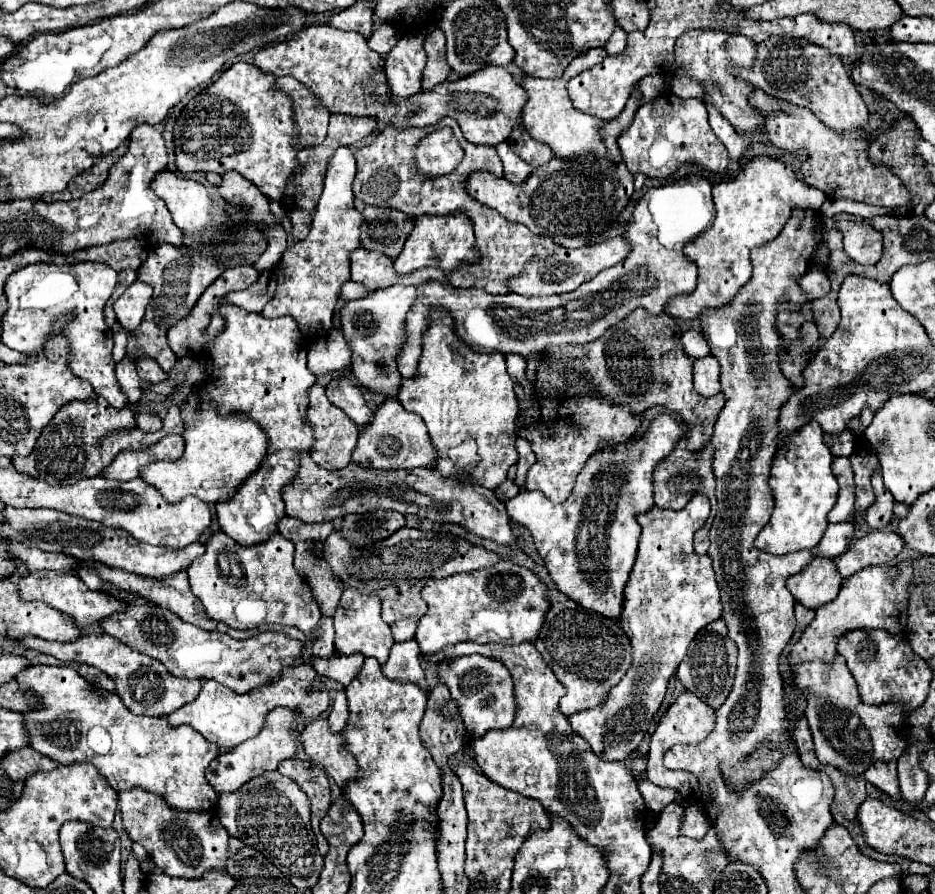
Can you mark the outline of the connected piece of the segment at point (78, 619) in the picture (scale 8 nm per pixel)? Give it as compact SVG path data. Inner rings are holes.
M39 571L19 579L17 585L21 589L23 601L43 601L63 613L69 613L79 627L99 623L101 619L113 615L115 611L125 611L129 607L125 601L121 601L115 595L103 595L103 591L89 591L87 585L77 575L71 575L71 573L65 575L57 571Z

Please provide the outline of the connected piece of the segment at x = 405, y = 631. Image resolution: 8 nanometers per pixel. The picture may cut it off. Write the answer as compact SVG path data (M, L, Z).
M401 619L397 623L391 625L391 631L393 631L393 639L397 643L403 643L403 641L409 641L413 639L415 635L415 629L417 629L417 619Z

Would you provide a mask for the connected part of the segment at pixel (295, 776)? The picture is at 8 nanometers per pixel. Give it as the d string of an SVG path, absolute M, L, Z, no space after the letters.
M287 759L279 763L281 775L291 777L299 789L309 797L311 801L311 827L317 839L317 849L323 857L329 850L329 845L322 835L319 823L325 811L331 807L331 795L329 795L329 779L323 767L313 765L311 761L301 761L301 759Z

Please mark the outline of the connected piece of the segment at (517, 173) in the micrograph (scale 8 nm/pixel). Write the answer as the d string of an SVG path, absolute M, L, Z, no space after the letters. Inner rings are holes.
M505 141L499 143L495 149L497 149L497 153L499 153L501 161L503 161L507 181L511 181L511 183L523 183L523 179L527 179L527 175L531 175L531 167L527 163L523 163L523 159L519 159L509 149L509 145Z

